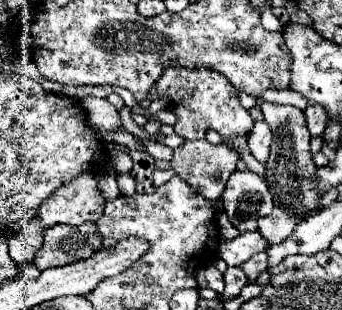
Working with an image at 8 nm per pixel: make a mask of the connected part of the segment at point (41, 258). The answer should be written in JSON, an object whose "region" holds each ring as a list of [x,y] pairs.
{"region":[[[84,223],[80,227],[70,225],[54,225],[44,233],[44,245],[36,251],[34,265],[44,271],[48,267],[62,267],[80,259],[90,257],[94,251],[100,249],[100,235],[96,233],[96,223]]]}

